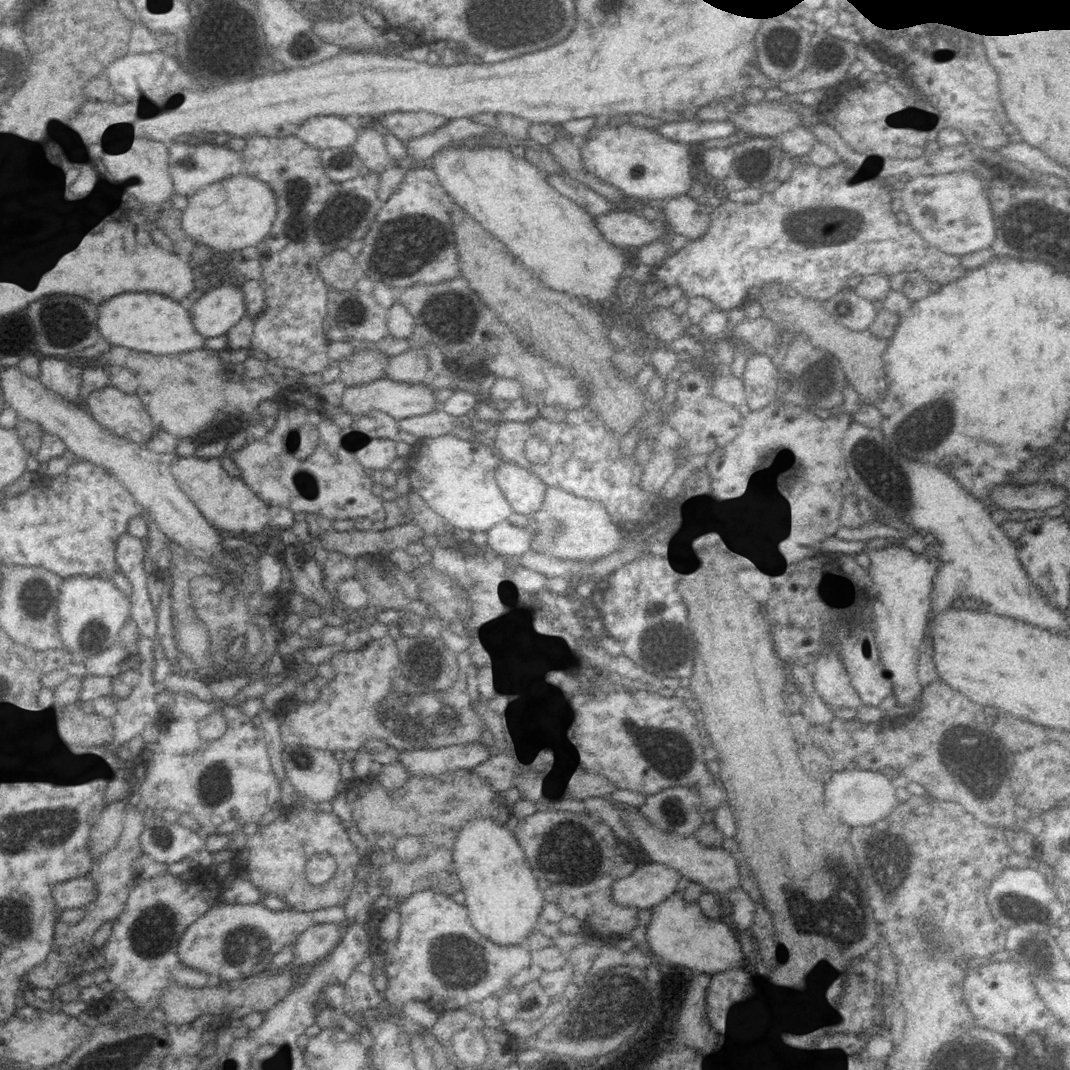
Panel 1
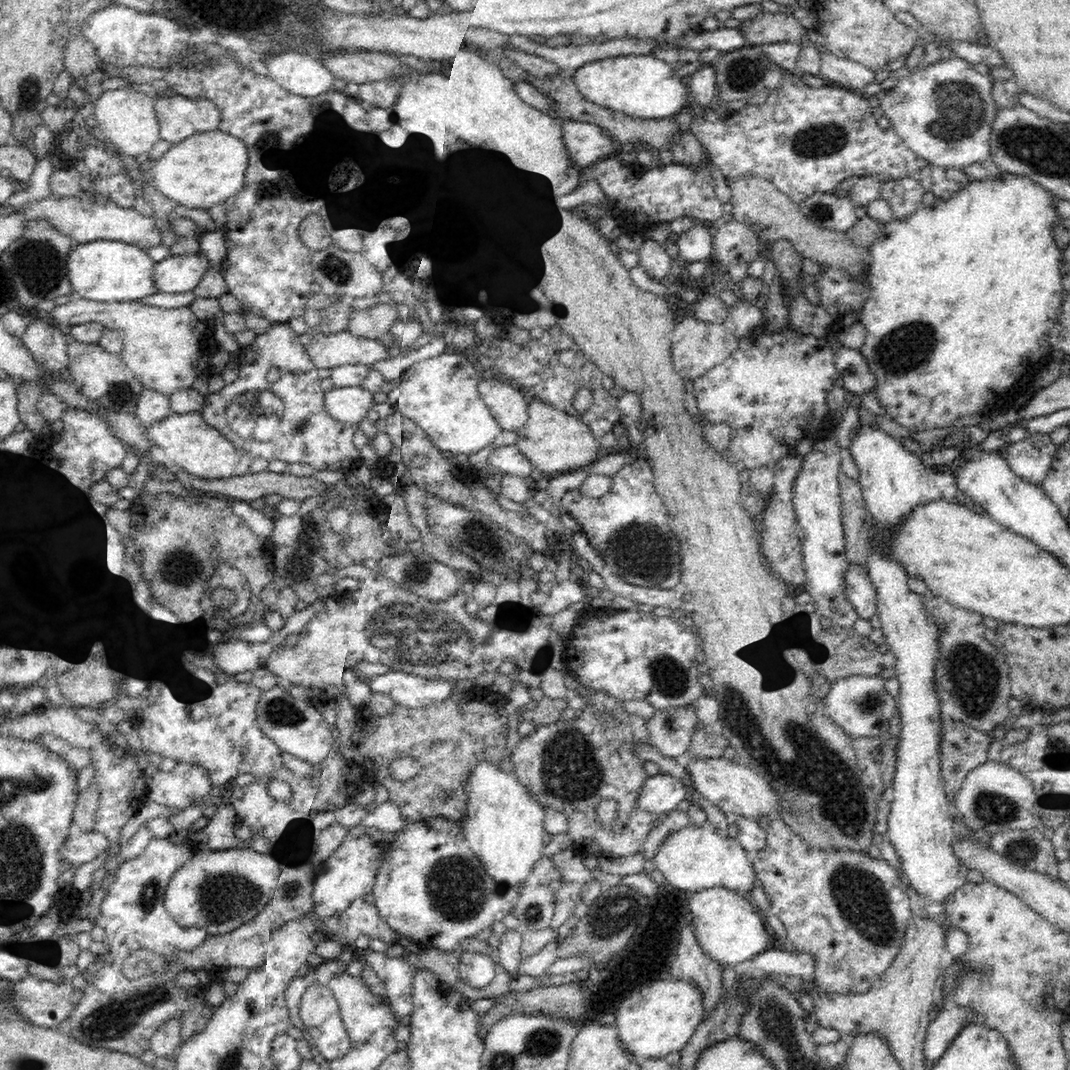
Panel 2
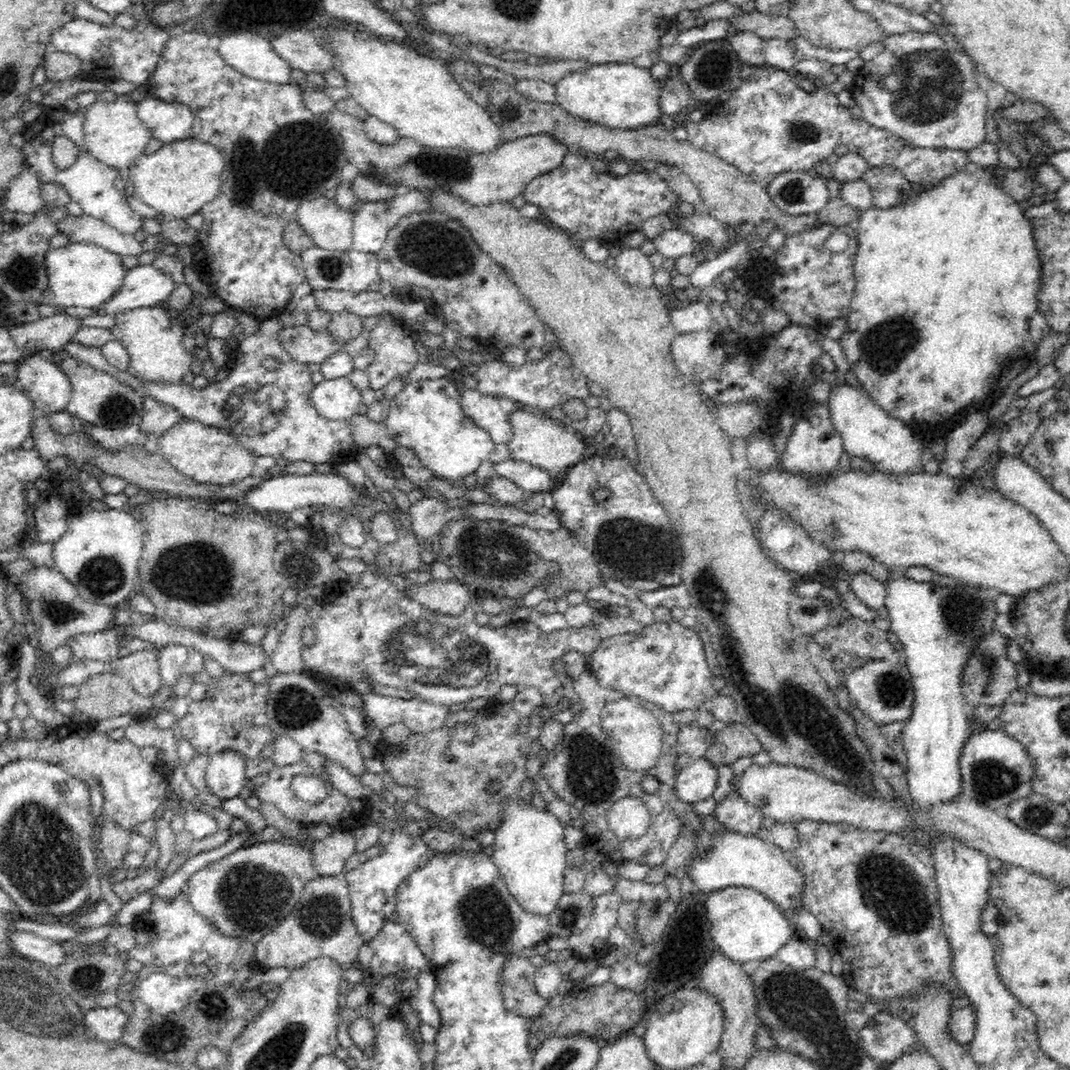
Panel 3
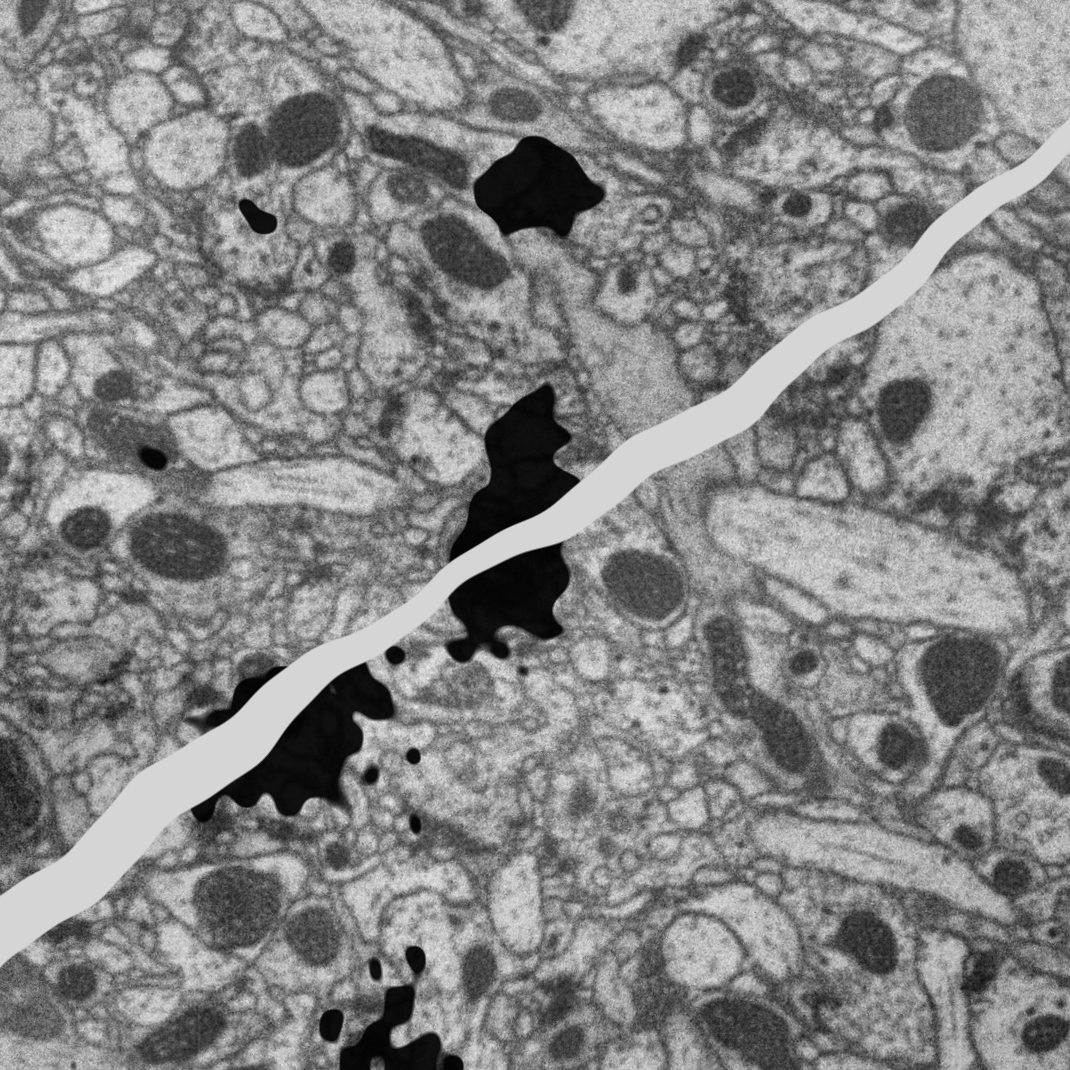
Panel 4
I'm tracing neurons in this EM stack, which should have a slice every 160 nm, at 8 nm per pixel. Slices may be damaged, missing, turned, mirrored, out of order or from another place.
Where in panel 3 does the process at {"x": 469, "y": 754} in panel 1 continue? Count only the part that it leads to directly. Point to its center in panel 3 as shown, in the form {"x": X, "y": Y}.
{"x": 419, "y": 717}

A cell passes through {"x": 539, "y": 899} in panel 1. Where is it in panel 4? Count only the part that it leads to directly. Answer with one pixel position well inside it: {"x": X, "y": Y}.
{"x": 515, "y": 892}

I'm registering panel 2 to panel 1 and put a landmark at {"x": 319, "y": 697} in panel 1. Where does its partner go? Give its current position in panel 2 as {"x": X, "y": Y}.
{"x": 307, "y": 646}

